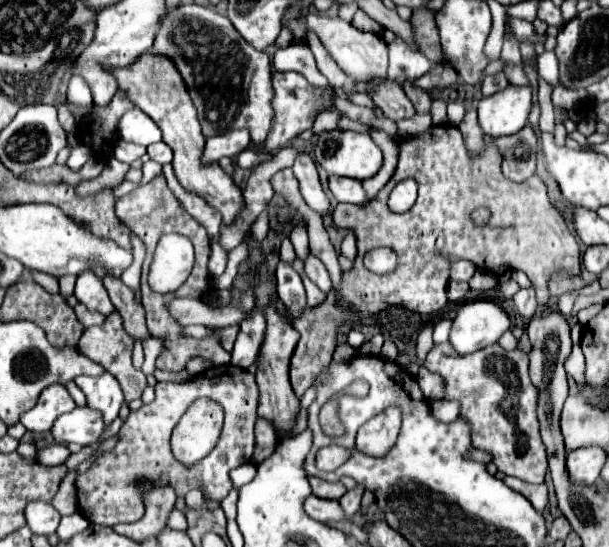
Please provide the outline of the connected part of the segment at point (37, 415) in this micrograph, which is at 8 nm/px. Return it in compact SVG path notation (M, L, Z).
M52 384L40 394L38 404L30 412L22 414L20 424L30 432L48 432L60 414L66 414L74 408L76 404L68 390L62 384Z

